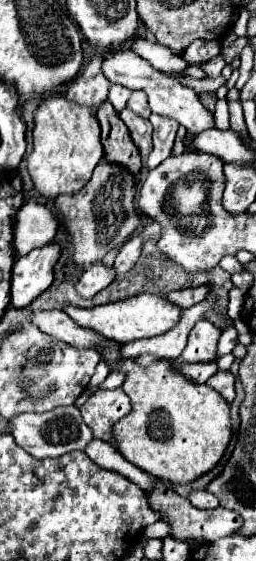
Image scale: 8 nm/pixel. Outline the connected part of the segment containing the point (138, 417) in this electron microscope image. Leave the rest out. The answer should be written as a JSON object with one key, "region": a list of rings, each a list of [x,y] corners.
{"region":[[[58,309],[34,311],[30,321],[42,333],[56,337],[72,347],[100,347],[100,355],[108,361],[110,369],[124,369],[128,373],[122,389],[132,401],[132,411],[114,425],[114,437],[120,453],[132,465],[156,479],[180,485],[192,483],[218,465],[232,437],[230,405],[220,393],[208,385],[194,385],[186,381],[174,371],[176,363],[158,361],[150,367],[140,367],[134,363],[134,359],[118,361],[120,343],[94,337],[90,329],[78,329],[78,325],[74,325],[74,321],[70,321],[70,317]]]}

